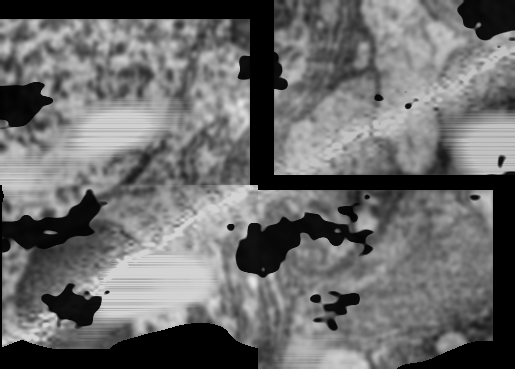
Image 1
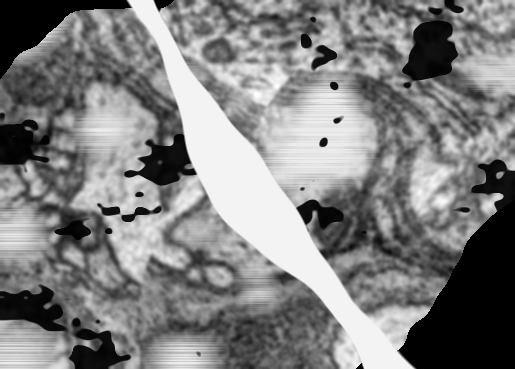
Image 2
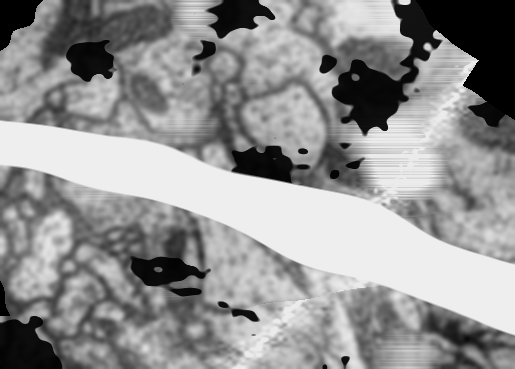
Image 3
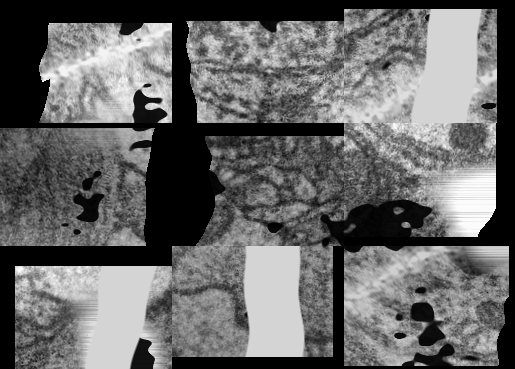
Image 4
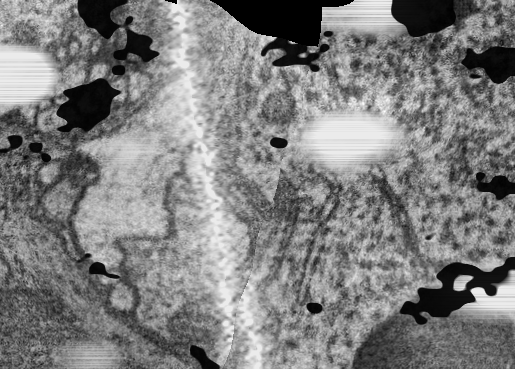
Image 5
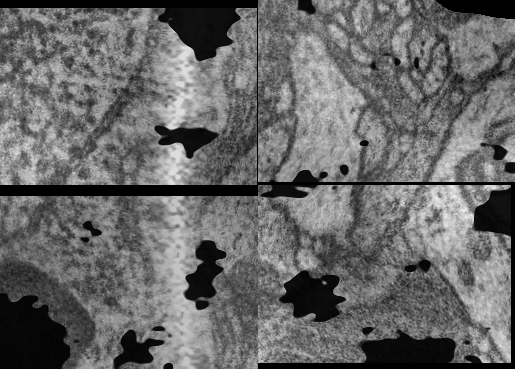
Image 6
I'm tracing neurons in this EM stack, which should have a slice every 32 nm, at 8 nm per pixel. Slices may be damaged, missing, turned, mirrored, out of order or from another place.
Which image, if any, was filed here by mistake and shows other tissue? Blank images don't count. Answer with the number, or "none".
3

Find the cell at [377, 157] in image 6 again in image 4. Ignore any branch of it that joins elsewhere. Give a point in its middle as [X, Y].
[40, 310]

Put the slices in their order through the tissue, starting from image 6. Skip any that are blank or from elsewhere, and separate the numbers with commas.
6, 4, 1, 5, 2

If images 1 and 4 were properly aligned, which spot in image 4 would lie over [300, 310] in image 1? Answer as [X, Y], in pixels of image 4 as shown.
[415, 191]

